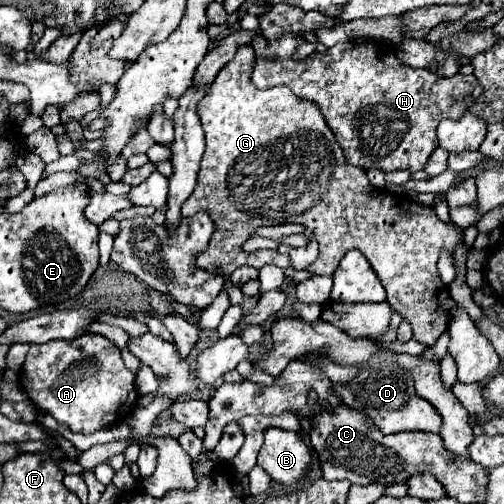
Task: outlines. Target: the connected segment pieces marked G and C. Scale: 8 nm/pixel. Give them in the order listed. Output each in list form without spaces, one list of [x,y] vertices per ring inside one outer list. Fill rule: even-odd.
[[[242,47],[236,51],[234,59],[222,67],[216,75],[210,91],[198,103],[196,113],[202,121],[202,129],[206,133],[206,153],[200,165],[198,183],[194,193],[182,205],[182,215],[194,215],[196,211],[208,211],[216,223],[216,231],[210,239],[208,249],[198,255],[196,263],[200,269],[206,269],[214,275],[230,275],[242,265],[250,265],[262,269],[266,265],[276,265],[280,269],[288,269],[290,255],[282,255],[276,249],[258,249],[246,253],[242,247],[252,237],[252,233],[260,227],[272,227],[282,223],[298,223],[310,229],[320,245],[318,259],[308,267],[312,275],[332,275],[340,263],[340,259],[352,251],[360,249],[364,257],[370,261],[374,271],[378,273],[382,285],[388,293],[388,303],[396,309],[404,319],[410,321],[414,339],[422,345],[434,345],[438,337],[448,329],[454,319],[456,303],[444,291],[448,289],[440,279],[438,291],[438,257],[446,247],[450,253],[462,239],[462,233],[446,223],[442,223],[434,209],[424,209],[422,205],[414,205],[414,201],[406,195],[388,193],[384,189],[376,189],[370,185],[366,171],[362,167],[352,167],[344,159],[344,151],[334,139],[334,133],[324,123],[320,109],[304,99],[296,99],[288,87],[272,87],[258,89],[252,83],[254,69],[254,49]]]
[[[340,405],[332,411],[320,411],[312,419],[310,431],[312,447],[320,457],[324,479],[328,481],[350,481],[354,485],[390,485],[406,483],[416,473],[432,473],[444,487],[448,497],[458,499],[460,503],[484,503],[488,473],[478,463],[462,459],[446,451],[444,441],[438,433],[394,433],[384,435],[366,415],[360,411]]]

